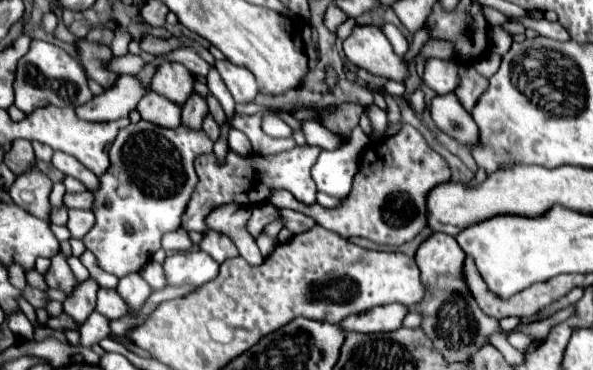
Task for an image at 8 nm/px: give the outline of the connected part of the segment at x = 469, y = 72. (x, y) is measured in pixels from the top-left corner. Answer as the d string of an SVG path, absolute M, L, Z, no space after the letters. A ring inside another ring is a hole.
M468 65L460 67L460 87L456 91L458 101L462 103L462 107L472 113L472 107L478 103L480 95L486 91L488 81L482 79L482 75L476 75L476 71Z

